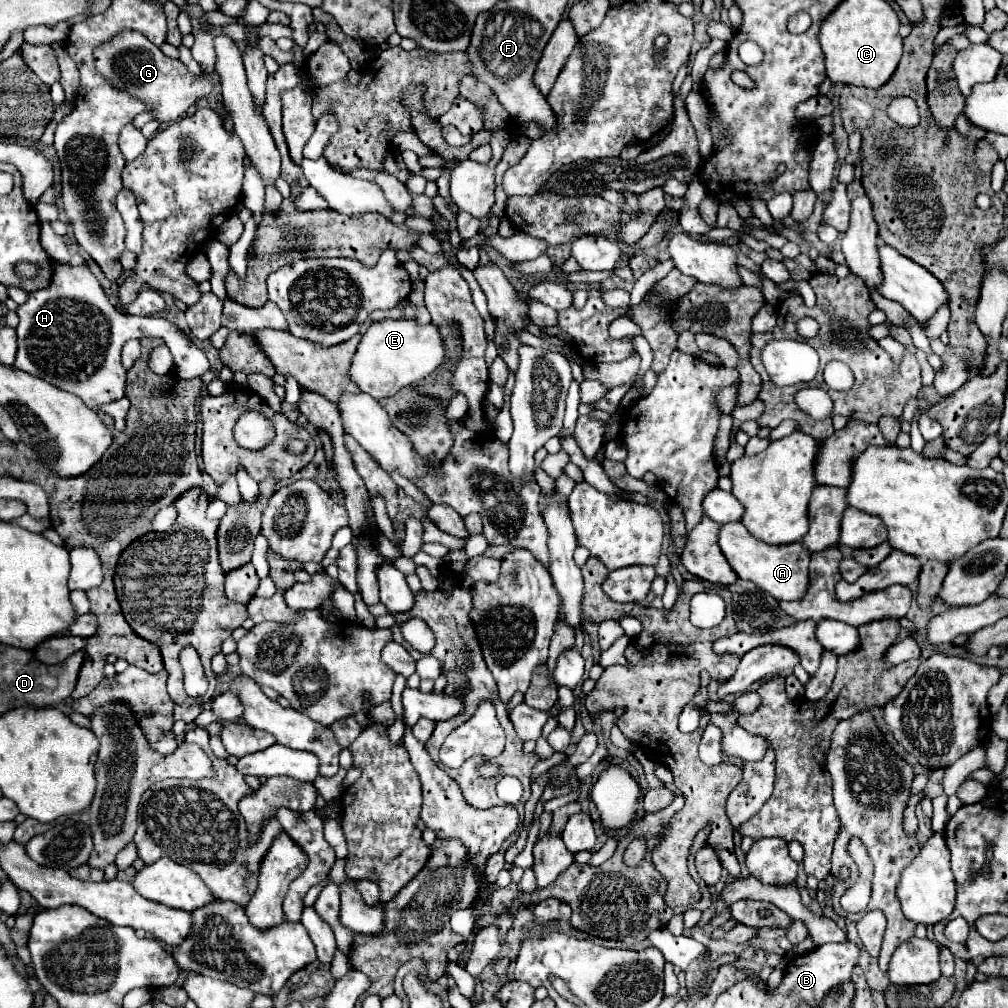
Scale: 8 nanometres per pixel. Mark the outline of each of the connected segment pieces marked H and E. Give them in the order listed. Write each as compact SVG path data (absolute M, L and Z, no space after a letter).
M54 262L54 276L48 288L36 290L18 306L20 324L18 354L14 368L40 376L52 386L76 394L90 408L114 402L124 396L126 370L120 362L120 350L132 338L162 338L174 354L176 376L190 380L208 372L210 364L204 352L192 344L170 320L162 316L132 316L122 314L110 304L96 276L88 266L66 266Z
M414 318L372 322L370 328L362 334L362 342L354 354L350 380L354 380L362 392L374 396L376 400L394 396L400 388L432 374L442 364L444 352L442 336L434 324L422 326Z

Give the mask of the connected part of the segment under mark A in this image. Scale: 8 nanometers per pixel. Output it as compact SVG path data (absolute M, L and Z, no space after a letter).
M740 522L724 524L720 530L720 548L730 562L732 570L742 580L754 582L764 592L772 594L778 602L780 600L800 600L808 590L808 562L810 550L804 544L784 544L784 546L770 546L758 538L754 538Z

